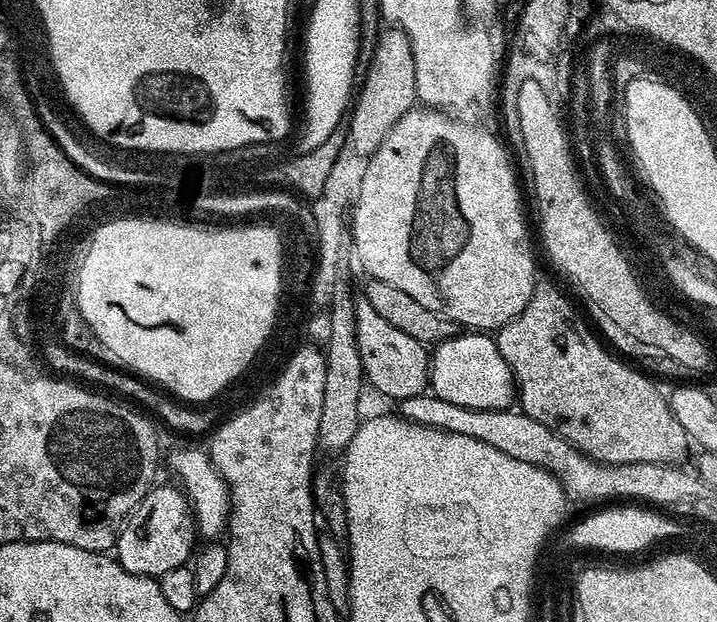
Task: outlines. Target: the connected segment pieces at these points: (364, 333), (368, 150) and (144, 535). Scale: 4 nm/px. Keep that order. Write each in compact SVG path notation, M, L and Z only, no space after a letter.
M360 298L355 301L355 330L356 352L359 356L359 367L364 370L364 376L384 396L389 396L393 402L399 402L406 398L425 395L430 384L430 352L425 345L420 344L410 334L402 334L402 330L394 330L386 318L374 314L374 306L370 302Z
M385 27L376 37L372 61L368 63L368 71L363 73L362 83L359 85L358 95L355 97L354 107L346 124L351 151L371 158L378 150L378 146L382 146L386 134L394 130L394 126L407 112L413 111L416 103L414 58L408 36L401 28Z
M159 484L149 488L147 494L142 498L142 502L138 502L135 510L126 517L126 523L116 537L114 559L127 572L135 576L159 578L162 574L166 574L166 570L185 567L193 559L194 549L197 547L196 517L192 514L192 505L188 503L188 497L179 487L171 488L168 484Z

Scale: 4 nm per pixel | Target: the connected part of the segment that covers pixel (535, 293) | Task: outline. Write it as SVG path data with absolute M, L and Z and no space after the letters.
M540 282L530 294L530 302L526 302L521 312L495 333L498 350L512 367L519 407L530 418L550 426L579 452L600 464L650 462L683 465L688 456L690 441L686 430L670 410L668 396L660 393L659 386L650 377L615 360L611 356L613 353L594 335L593 329L579 328L575 320L576 312L571 302L554 285Z

